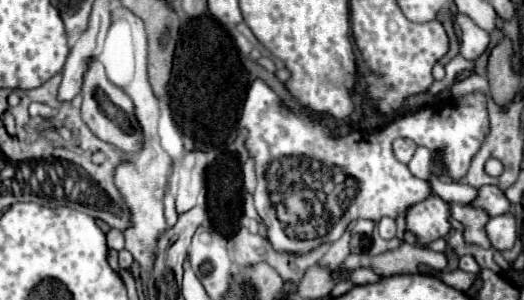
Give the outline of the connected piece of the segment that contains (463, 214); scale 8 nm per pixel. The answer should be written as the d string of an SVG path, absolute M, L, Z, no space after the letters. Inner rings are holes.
M449 203L449 213L455 221L459 221L463 225L463 239L465 243L471 245L479 245L489 249L489 237L485 233L485 225L491 219L487 215L487 211L479 209L479 207L469 207L469 205L461 205L461 203Z

